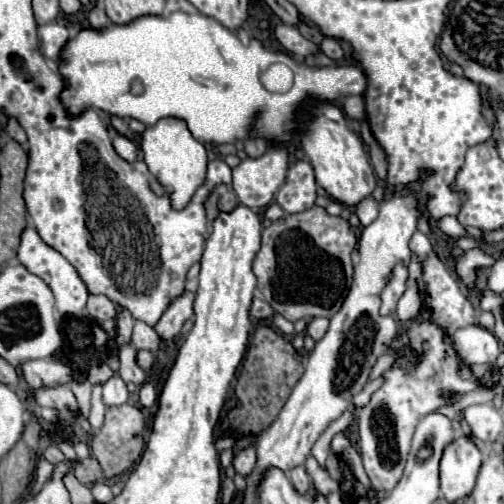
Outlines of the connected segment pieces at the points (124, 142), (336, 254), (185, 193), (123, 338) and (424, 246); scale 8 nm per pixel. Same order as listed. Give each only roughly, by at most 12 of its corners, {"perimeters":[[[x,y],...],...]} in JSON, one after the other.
{"perimeters":[[[115,136],[115,152],[127,162],[137,160],[137,146],[125,136]],[[321,206],[263,230],[265,302],[291,322],[331,318],[357,236]],[[163,118],[141,136],[143,160],[171,208],[207,176],[207,150]],[[127,308],[117,314],[117,344],[131,338],[133,320]],[[421,232],[413,234],[409,246],[419,260],[431,252],[431,242]]]}

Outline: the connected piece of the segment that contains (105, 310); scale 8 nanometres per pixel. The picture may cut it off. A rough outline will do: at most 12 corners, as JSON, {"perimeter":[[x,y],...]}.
{"perimeter":[[91,294],[89,316],[97,322],[115,318],[115,304],[103,294]]}

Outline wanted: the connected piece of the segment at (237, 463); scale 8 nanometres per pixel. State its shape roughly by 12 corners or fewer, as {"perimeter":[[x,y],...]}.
{"perimeter":[[255,448],[239,450],[233,468],[247,478],[255,468]]}

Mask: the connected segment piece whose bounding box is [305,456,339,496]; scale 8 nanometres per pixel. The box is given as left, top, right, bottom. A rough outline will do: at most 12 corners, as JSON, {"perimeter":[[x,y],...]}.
{"perimeter":[[311,456],[305,468],[321,494],[331,494],[339,482],[331,480]]}

